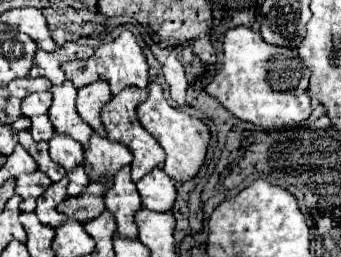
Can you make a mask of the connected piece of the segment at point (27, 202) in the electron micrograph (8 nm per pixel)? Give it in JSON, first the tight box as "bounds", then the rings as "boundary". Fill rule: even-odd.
{"bounds":[16,170,50,212],"boundary":[[[40,170],[30,174],[20,174],[16,178],[16,194],[22,196],[20,210],[32,212],[36,208],[36,198],[48,188],[48,184],[50,184],[50,178]]]}

